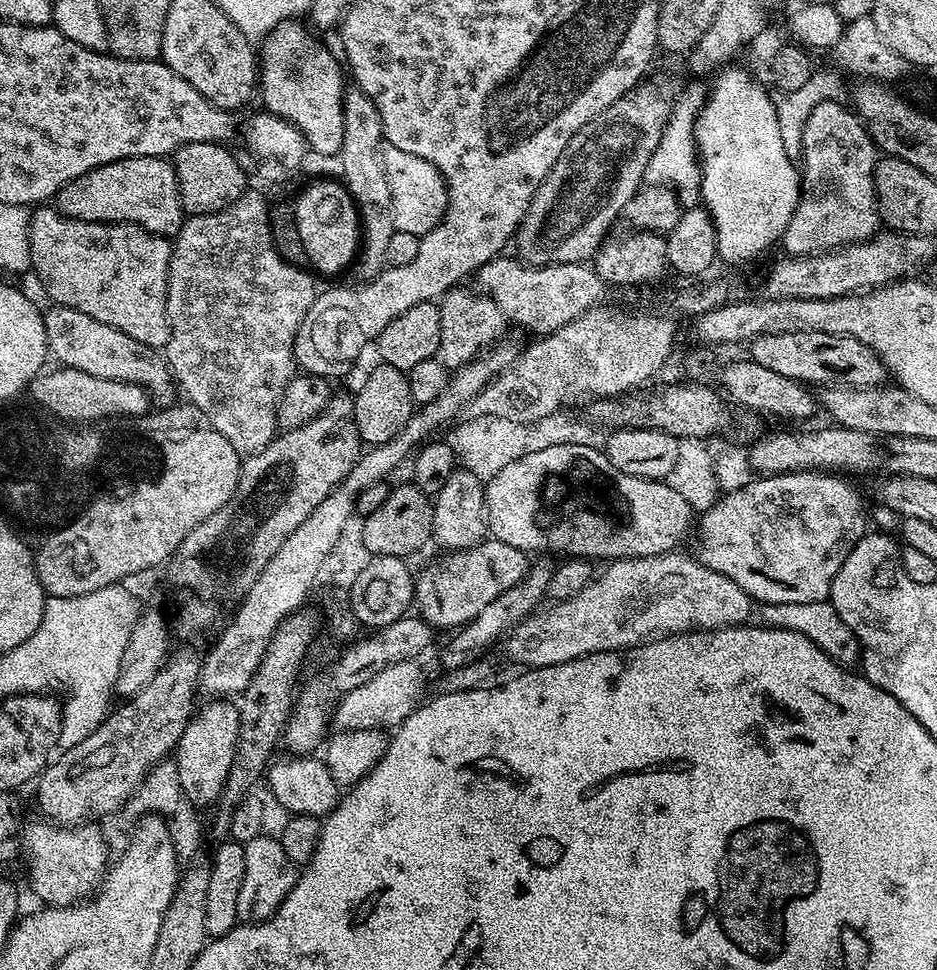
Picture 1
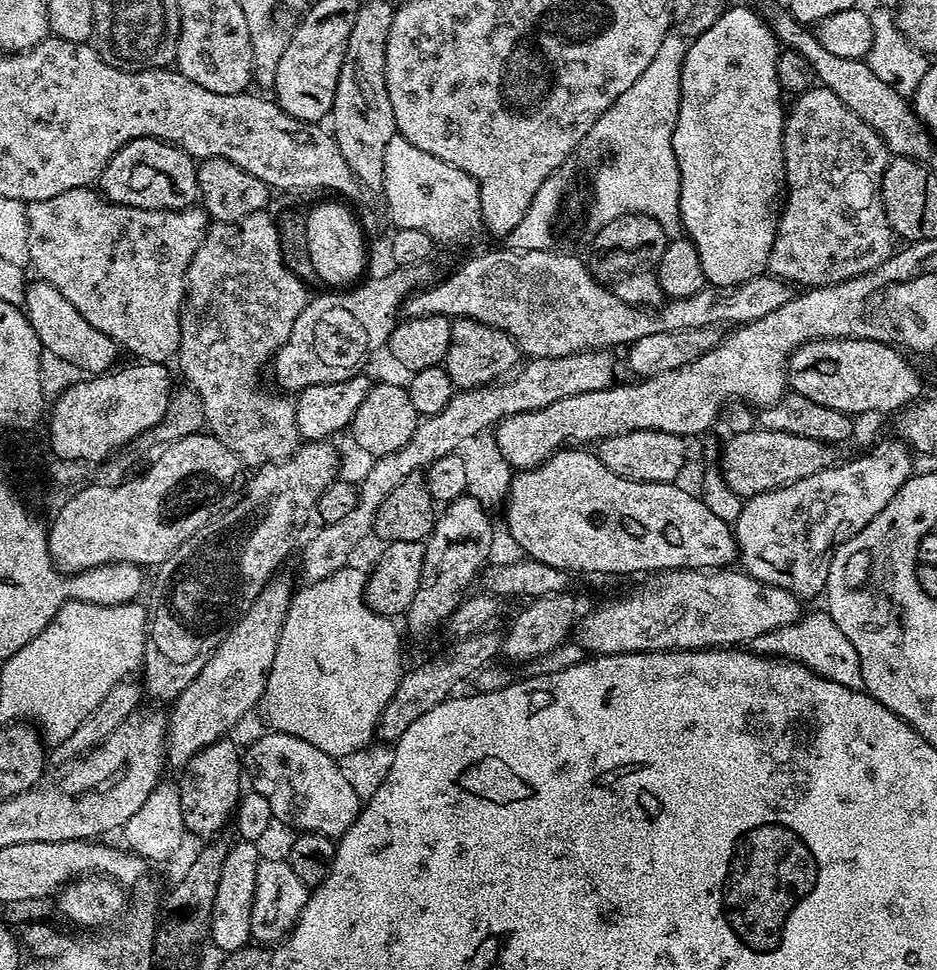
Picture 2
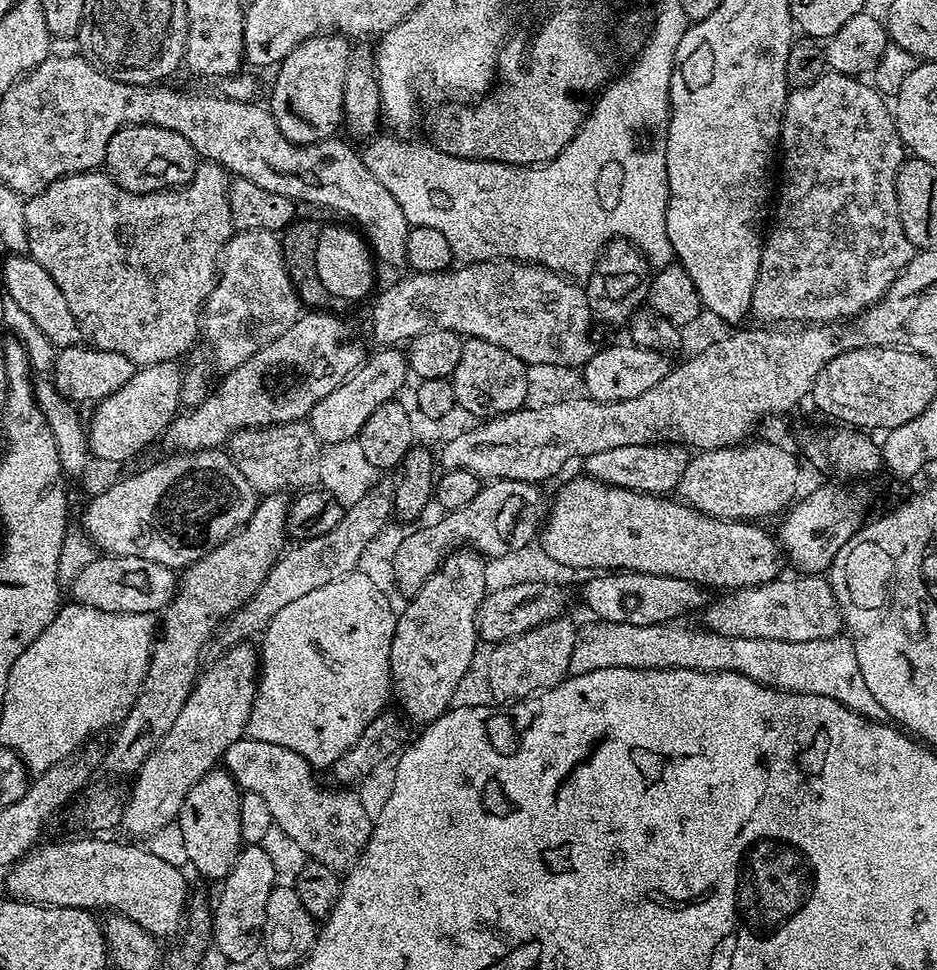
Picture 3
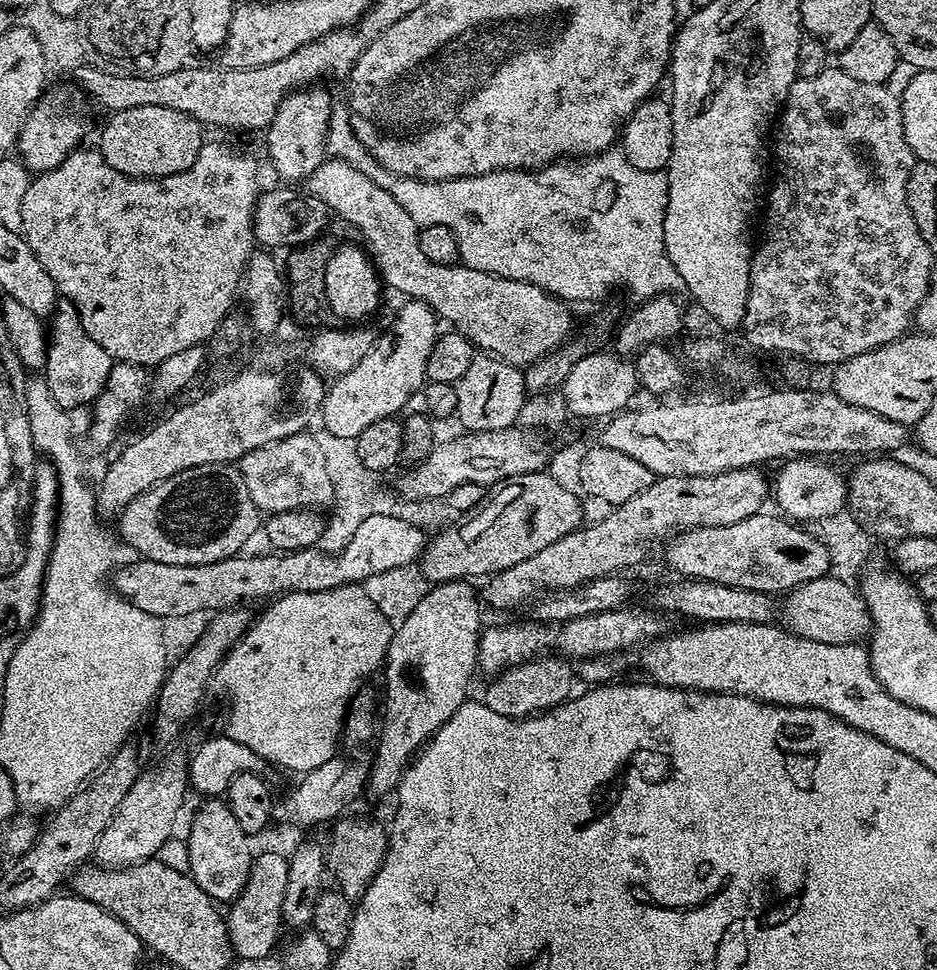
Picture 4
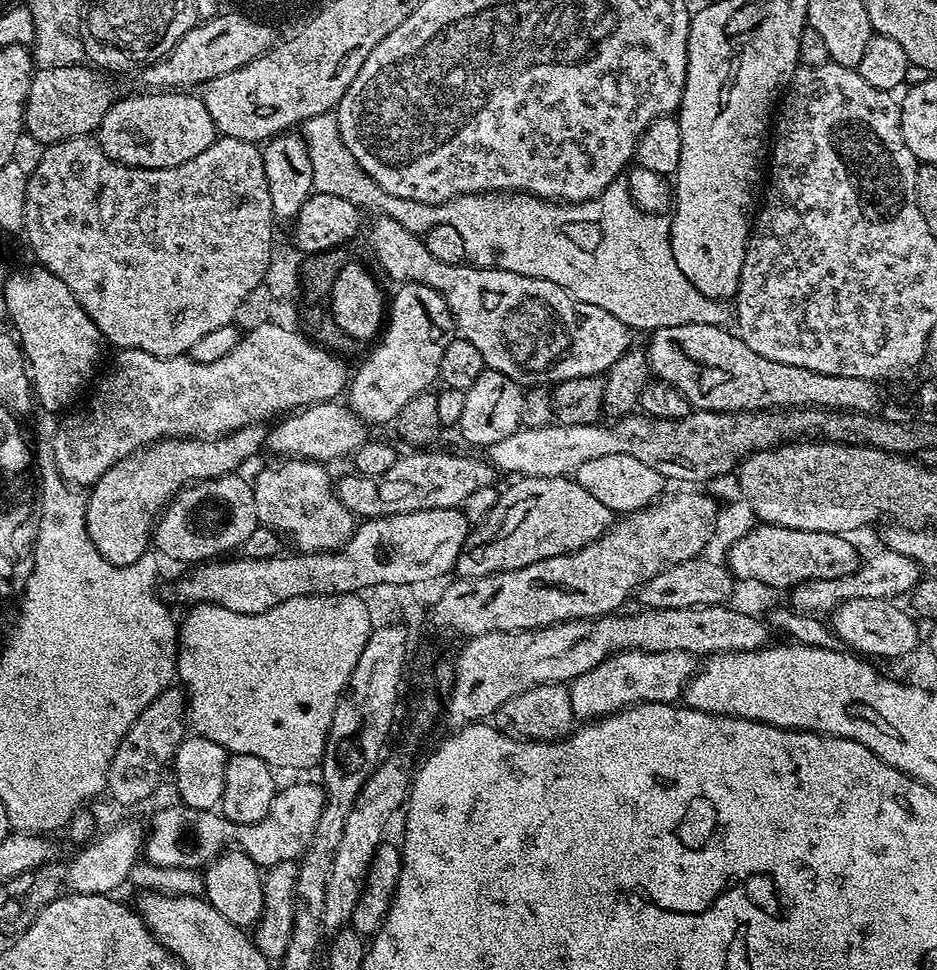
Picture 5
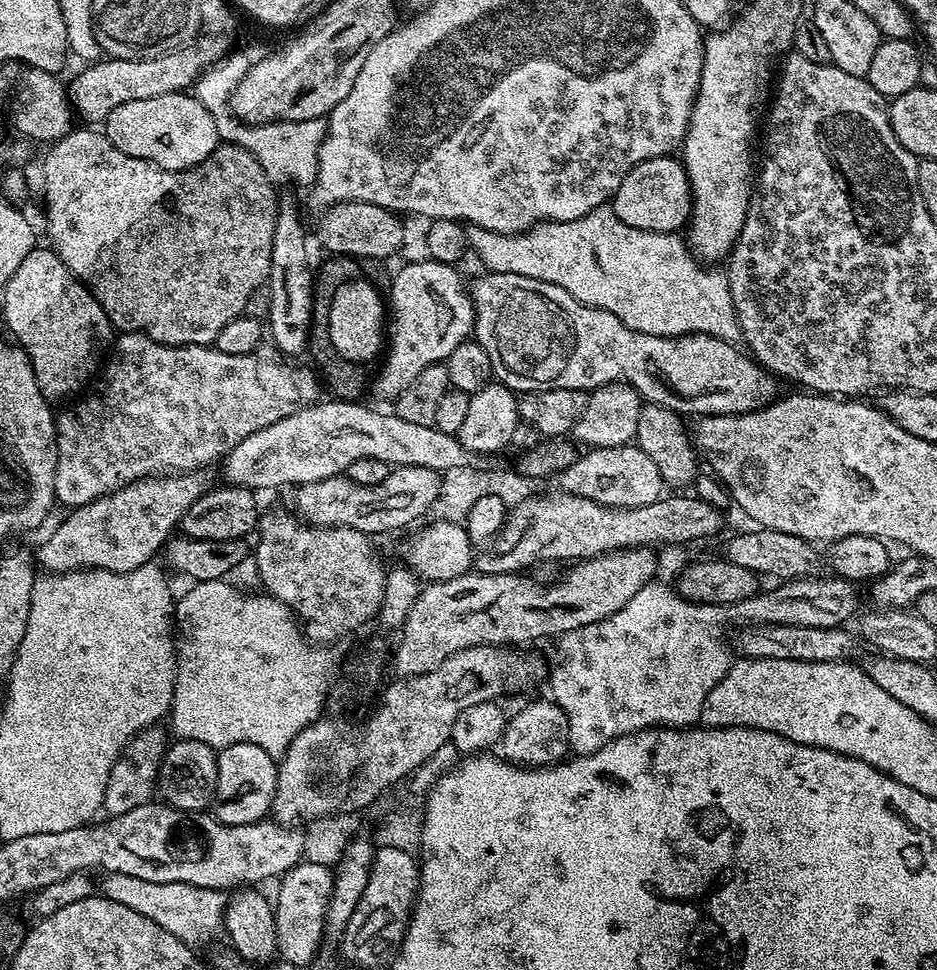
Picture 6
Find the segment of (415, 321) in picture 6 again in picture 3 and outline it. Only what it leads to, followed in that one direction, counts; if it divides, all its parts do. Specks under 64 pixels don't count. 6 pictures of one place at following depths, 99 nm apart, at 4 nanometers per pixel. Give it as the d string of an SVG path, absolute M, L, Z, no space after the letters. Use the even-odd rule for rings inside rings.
M396 346L381 347L376 350L373 356L371 353L359 368L354 369L344 383L334 390L330 390L330 394L326 394L326 398L322 398L320 402L313 406L306 422L314 430L314 434L320 440L321 445L355 440L359 437L362 426L366 426L366 418L370 418L370 414L374 414L374 410L378 410L378 406L382 406L386 401L396 400L398 396L396 391L403 386L404 379L409 379L409 376L410 369L405 353Z

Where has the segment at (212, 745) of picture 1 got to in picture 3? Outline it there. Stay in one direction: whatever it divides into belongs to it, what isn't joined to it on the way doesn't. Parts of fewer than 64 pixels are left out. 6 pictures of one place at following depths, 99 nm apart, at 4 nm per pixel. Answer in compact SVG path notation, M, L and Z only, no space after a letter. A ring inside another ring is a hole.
M217 766L192 787L190 794L186 794L186 802L182 802L178 825L186 844L188 864L208 880L223 881L240 853L242 826L238 826L238 806L241 791L231 774Z

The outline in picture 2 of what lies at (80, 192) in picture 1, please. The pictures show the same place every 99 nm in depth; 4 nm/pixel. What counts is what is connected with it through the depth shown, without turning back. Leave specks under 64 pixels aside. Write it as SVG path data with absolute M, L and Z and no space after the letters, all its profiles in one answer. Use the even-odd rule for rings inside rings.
M152 136L138 138L122 146L122 150L110 158L106 170L102 170L100 175L98 191L105 200L122 206L181 212L184 208L193 207L200 195L196 185L196 166L197 161L178 146Z

